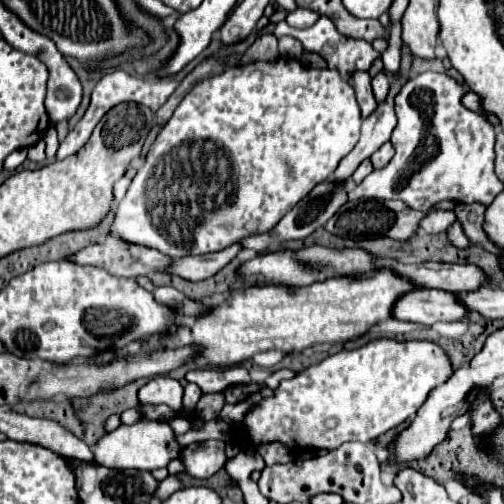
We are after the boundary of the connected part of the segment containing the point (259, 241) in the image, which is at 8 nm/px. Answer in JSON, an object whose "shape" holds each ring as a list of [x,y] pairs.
{"shape":[[[330,180],[324,182],[324,184],[318,184],[302,202],[298,202],[298,206],[294,206],[268,234],[256,234],[256,236],[248,236],[248,238],[242,238],[240,244],[242,248],[250,248],[258,254],[266,252],[270,246],[278,246],[282,242],[288,242],[288,240],[300,240],[300,238],[308,238],[316,228],[324,226],[336,212],[338,208],[346,204],[346,186],[340,186],[336,188]]]}

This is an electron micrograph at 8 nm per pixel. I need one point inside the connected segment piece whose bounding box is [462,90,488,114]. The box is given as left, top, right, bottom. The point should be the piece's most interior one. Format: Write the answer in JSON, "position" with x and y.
{"position":[470,100]}

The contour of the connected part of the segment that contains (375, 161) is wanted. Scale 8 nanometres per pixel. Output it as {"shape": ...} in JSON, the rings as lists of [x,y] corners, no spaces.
{"shape":[[[386,142],[382,148],[378,148],[374,154],[372,154],[372,166],[374,166],[374,170],[378,170],[378,168],[384,168],[390,160],[392,160],[392,156],[394,156],[394,148],[392,148],[392,144],[390,142]]]}

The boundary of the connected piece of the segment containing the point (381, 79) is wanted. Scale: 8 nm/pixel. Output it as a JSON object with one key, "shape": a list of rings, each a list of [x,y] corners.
{"shape":[[[380,71],[372,78],[372,88],[374,88],[374,96],[378,102],[384,102],[388,92],[390,92],[391,79],[383,71]]]}

